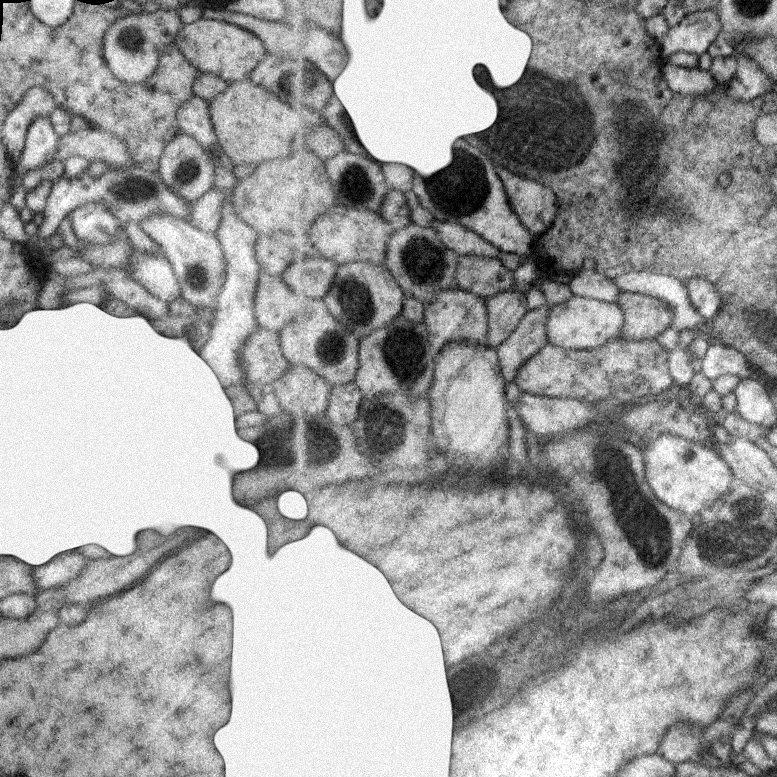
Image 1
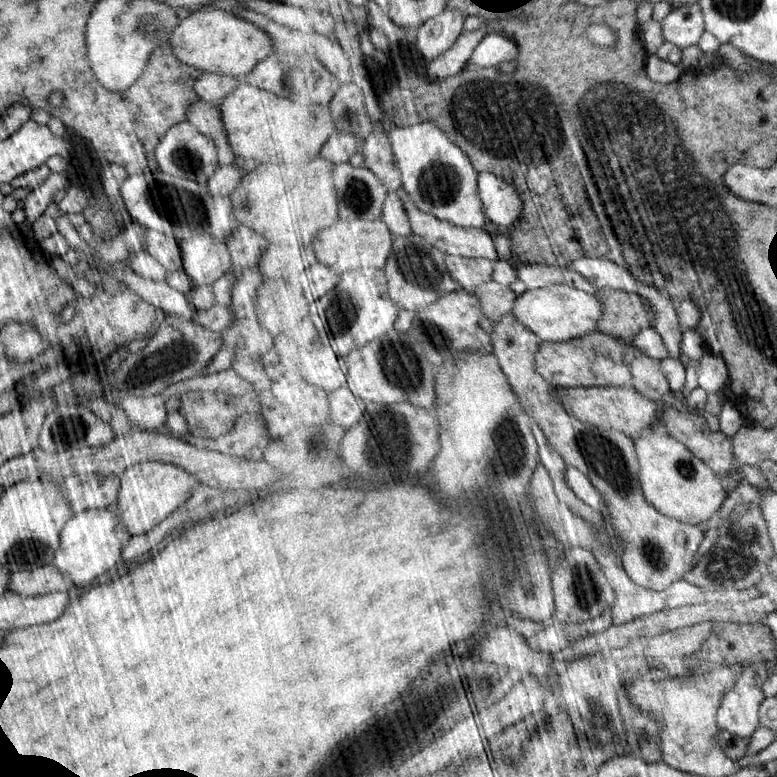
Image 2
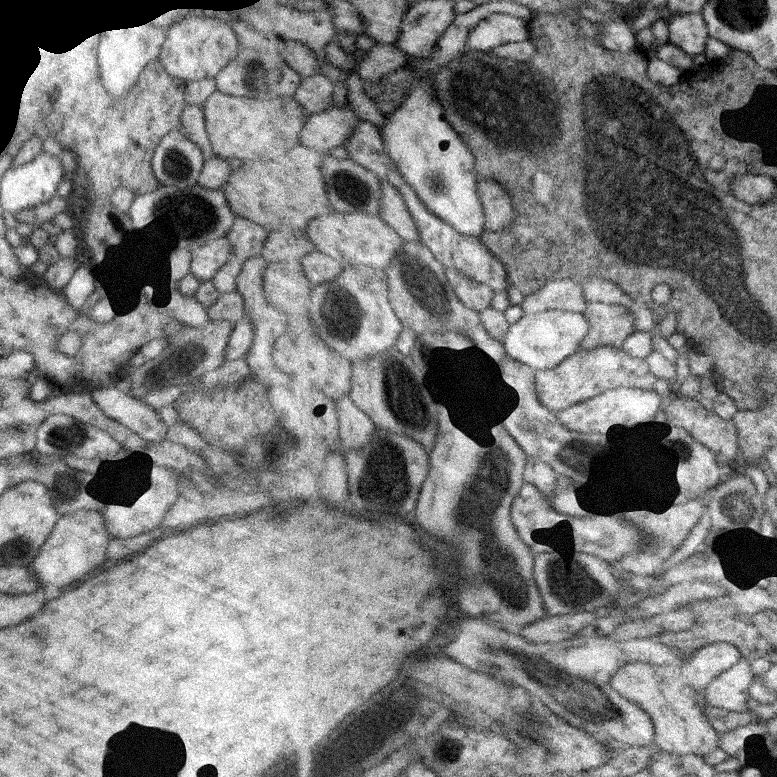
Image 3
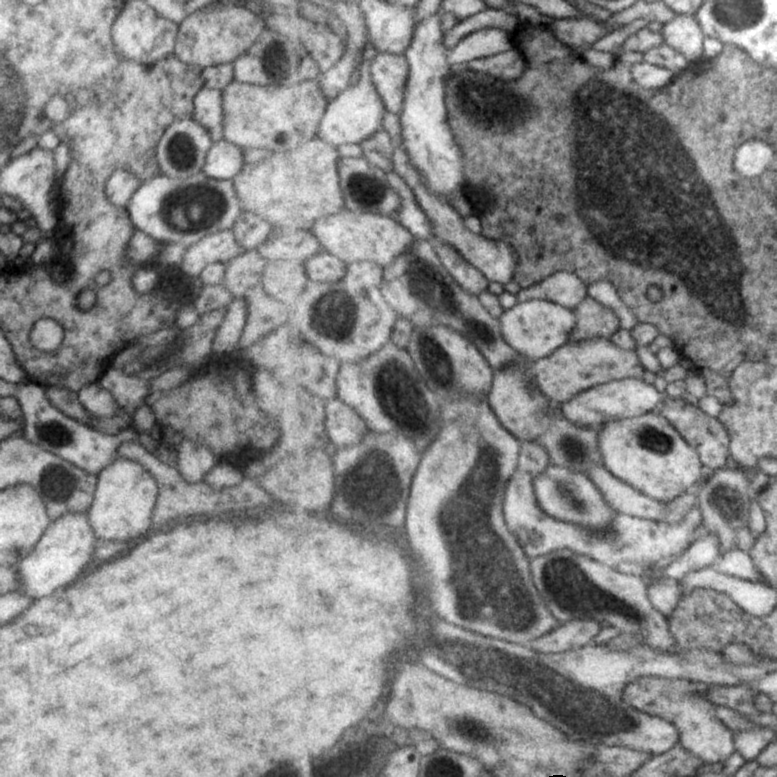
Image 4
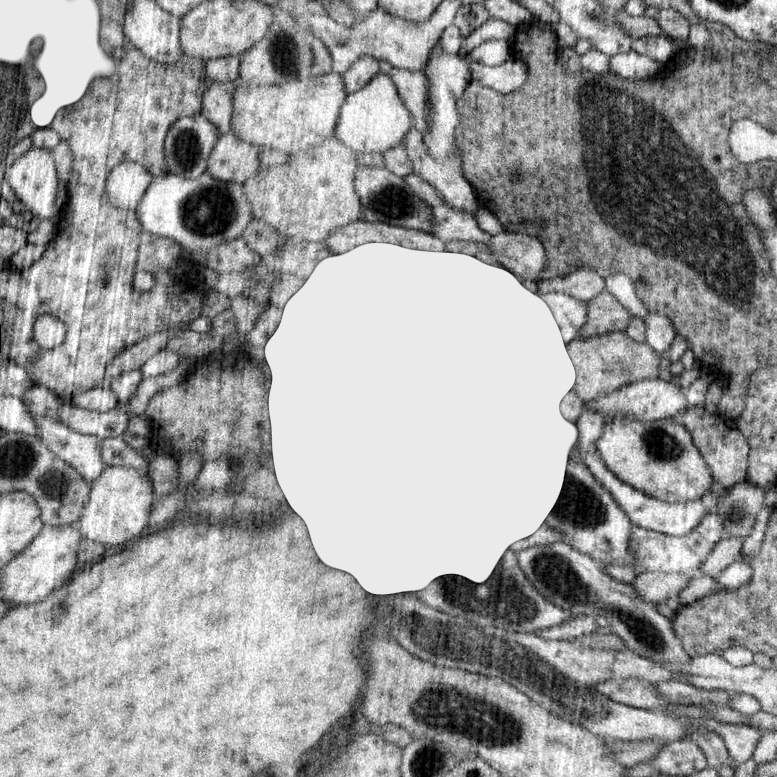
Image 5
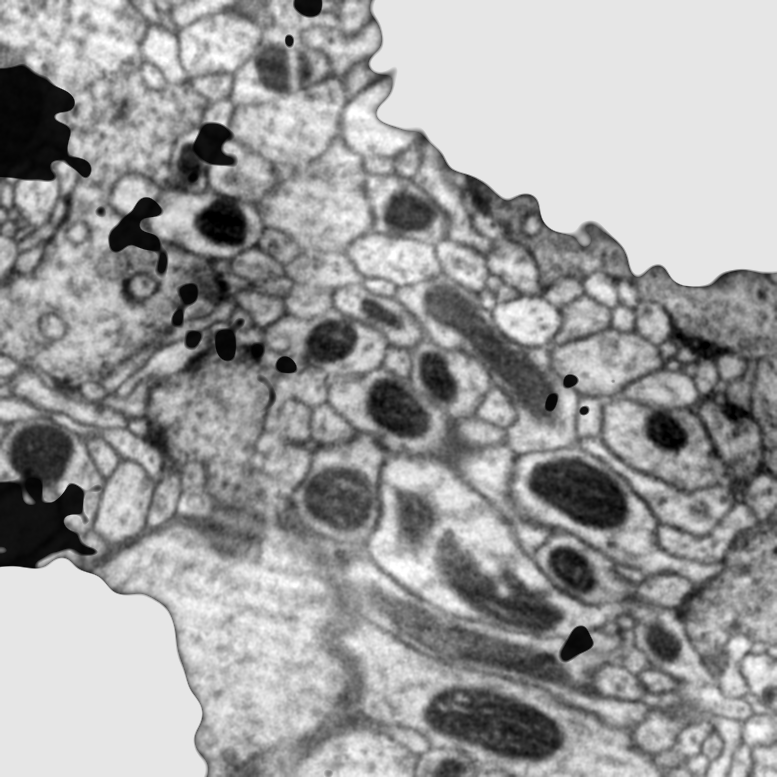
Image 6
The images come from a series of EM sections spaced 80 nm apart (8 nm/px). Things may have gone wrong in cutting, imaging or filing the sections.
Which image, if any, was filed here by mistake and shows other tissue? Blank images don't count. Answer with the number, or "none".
none

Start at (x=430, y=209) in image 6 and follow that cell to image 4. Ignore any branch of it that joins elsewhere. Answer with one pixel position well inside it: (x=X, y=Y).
(x=365, y=186)

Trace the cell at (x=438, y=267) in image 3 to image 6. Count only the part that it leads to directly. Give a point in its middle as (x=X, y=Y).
(x=452, y=316)

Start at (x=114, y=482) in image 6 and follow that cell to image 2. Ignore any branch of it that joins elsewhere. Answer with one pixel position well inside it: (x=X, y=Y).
(x=149, y=492)

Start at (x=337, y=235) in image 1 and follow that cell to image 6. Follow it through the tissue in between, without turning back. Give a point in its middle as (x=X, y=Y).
(x=405, y=261)

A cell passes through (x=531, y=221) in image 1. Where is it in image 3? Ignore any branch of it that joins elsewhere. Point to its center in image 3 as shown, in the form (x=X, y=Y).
(x=500, y=212)

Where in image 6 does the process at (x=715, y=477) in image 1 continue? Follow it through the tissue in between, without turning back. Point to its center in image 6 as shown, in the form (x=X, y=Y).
(x=673, y=446)

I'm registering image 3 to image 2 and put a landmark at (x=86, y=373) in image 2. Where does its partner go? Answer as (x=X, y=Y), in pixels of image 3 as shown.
(x=89, y=392)

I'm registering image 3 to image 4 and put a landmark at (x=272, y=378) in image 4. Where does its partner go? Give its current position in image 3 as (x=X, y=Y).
(x=286, y=382)

